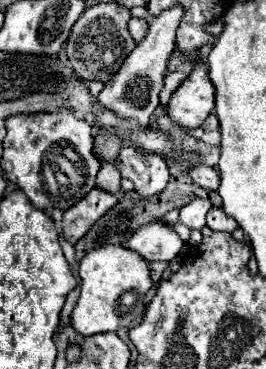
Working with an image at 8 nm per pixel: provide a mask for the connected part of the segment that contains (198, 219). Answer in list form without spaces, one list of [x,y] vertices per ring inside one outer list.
[[[194,199],[180,209],[180,221],[188,229],[204,229],[206,227],[206,213],[208,213],[210,207],[212,207],[210,201]]]

